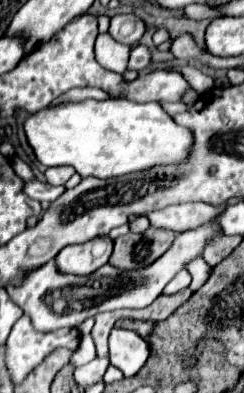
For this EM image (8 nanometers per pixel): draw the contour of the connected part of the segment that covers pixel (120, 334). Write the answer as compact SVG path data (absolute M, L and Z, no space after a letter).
M113 328L109 334L109 358L123 376L133 376L149 358L149 344L133 330Z

